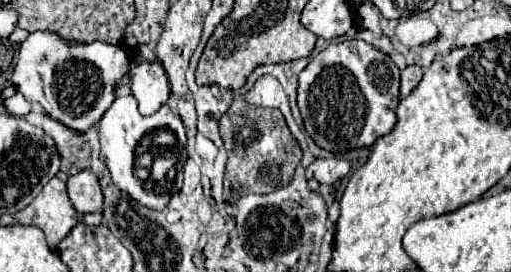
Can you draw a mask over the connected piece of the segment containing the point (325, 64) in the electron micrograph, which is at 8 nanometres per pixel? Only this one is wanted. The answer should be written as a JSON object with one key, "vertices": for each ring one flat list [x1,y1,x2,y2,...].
{"vertices":[[363,40,329,44,299,74,297,106,305,130,319,148,329,152,371,148,377,138,395,128,399,98,399,68,389,54]]}

